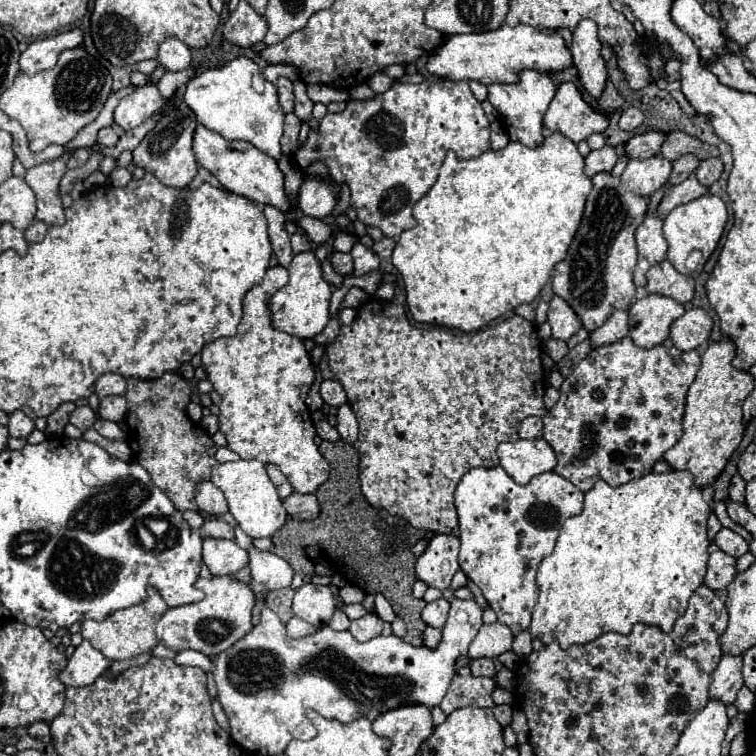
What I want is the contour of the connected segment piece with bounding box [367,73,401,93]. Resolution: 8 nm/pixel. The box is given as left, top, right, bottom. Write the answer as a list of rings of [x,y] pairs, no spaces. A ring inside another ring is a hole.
[[[375,73],[373,75],[373,79],[369,79],[369,87],[375,91],[375,93],[385,93],[385,89],[389,89],[391,85],[395,85],[395,83],[399,83],[401,79],[391,79],[389,75],[385,75],[385,73]]]

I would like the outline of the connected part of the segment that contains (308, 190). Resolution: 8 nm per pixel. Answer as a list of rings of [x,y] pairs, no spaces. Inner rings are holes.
[[[313,179],[303,181],[297,201],[299,201],[299,209],[305,215],[311,215],[311,217],[317,217],[317,219],[331,215],[333,207],[337,205],[337,199],[333,197],[331,189],[325,183],[313,181]]]

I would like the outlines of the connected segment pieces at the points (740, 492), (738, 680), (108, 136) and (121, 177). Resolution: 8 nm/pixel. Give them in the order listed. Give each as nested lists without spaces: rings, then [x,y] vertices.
[[[735,475],[735,477],[731,479],[729,497],[731,497],[733,501],[737,501],[737,503],[745,503],[745,481],[743,481],[739,475]]]
[[[723,655],[717,669],[713,671],[713,683],[709,687],[709,697],[719,699],[725,705],[733,703],[739,689],[743,687],[743,657]]]
[[[105,127],[99,131],[99,137],[97,137],[97,143],[105,145],[105,147],[115,147],[119,141],[119,135],[111,129],[111,127]]]
[[[115,167],[113,173],[109,175],[109,181],[111,181],[113,187],[125,187],[131,181],[131,173],[123,167]]]

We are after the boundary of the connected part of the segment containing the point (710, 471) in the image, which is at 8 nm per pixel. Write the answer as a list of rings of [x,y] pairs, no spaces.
[[[725,337],[723,341],[709,341],[705,353],[701,355],[701,369],[697,373],[697,379],[687,393],[683,437],[663,455],[663,459],[673,469],[689,471],[697,487],[707,487],[721,475],[745,433],[741,405],[745,397],[753,391],[753,377],[747,371],[735,369],[731,365],[733,357],[735,343],[729,337]]]

